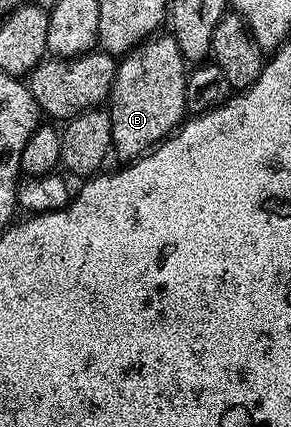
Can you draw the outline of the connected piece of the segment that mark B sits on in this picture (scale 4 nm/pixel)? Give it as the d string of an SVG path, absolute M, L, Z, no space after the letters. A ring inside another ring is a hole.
M161 32L156 36L145 39L144 42L140 42L135 50L129 51L118 61L117 71L115 72L115 80L113 81L113 87L109 93L107 99L107 109L109 111L109 119L111 120L111 136L113 137L113 150L119 157L125 158L121 160L136 160L143 154L149 153L155 146L160 146L170 134L176 131L177 127L185 121L187 117L187 111L185 108L185 79L187 77L187 59L179 52L179 44L173 39L172 33Z

